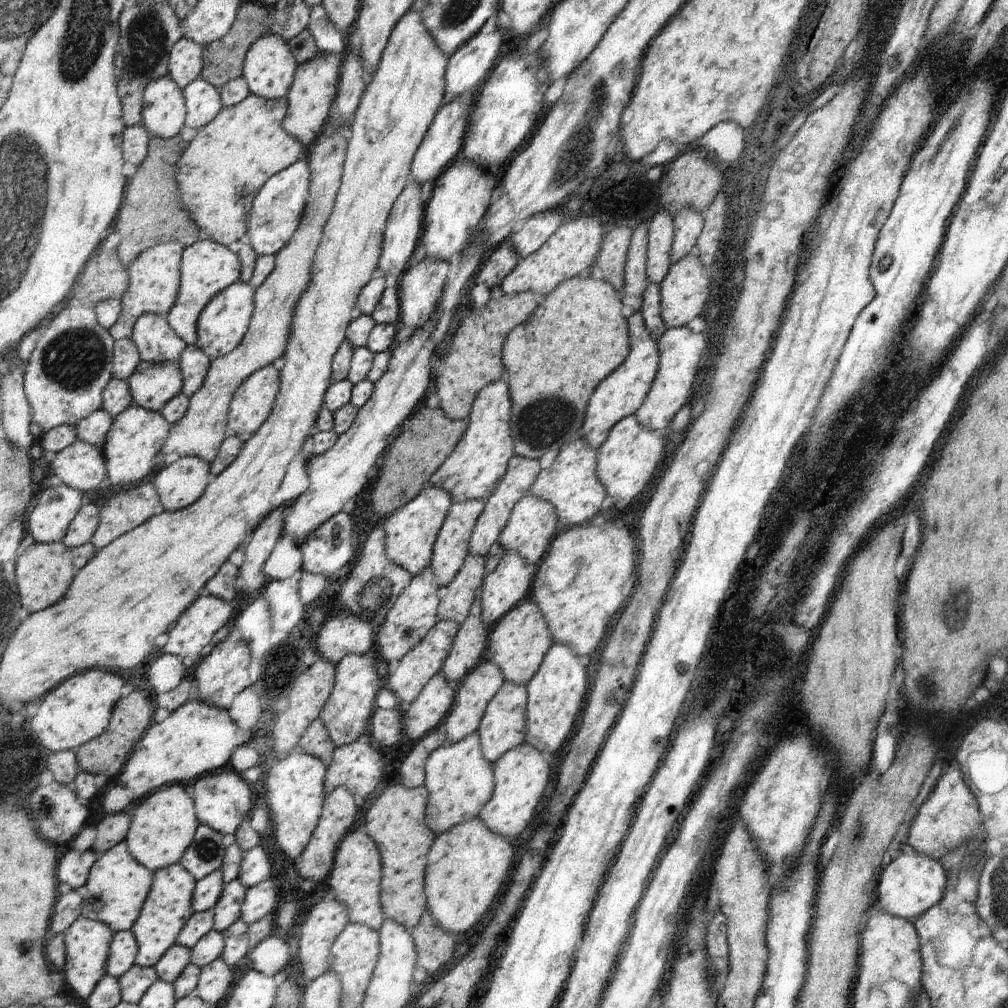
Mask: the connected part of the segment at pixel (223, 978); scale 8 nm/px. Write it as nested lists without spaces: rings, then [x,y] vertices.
[[[219,957],[202,968],[196,994],[215,1006],[227,996],[227,990],[231,988],[233,980],[235,976],[233,976],[232,967],[223,960],[223,957]]]

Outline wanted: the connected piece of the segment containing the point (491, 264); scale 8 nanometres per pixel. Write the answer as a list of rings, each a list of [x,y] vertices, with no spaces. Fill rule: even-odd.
[[[512,246],[495,249],[477,273],[475,284],[485,284],[490,289],[500,286],[520,260],[520,256],[516,254]]]

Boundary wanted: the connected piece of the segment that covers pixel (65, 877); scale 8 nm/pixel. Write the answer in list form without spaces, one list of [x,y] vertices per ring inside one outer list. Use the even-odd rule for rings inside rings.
[[[69,850],[59,863],[59,882],[67,884],[73,891],[83,888],[87,884],[90,870],[99,856],[100,854],[93,850],[84,853]]]

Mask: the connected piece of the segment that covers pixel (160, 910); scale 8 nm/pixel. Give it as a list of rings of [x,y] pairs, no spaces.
[[[179,862],[173,866],[154,871],[154,883],[150,895],[143,905],[142,914],[137,919],[132,931],[138,942],[136,964],[142,967],[154,967],[178,939],[179,933],[186,926],[193,908],[195,877]]]

